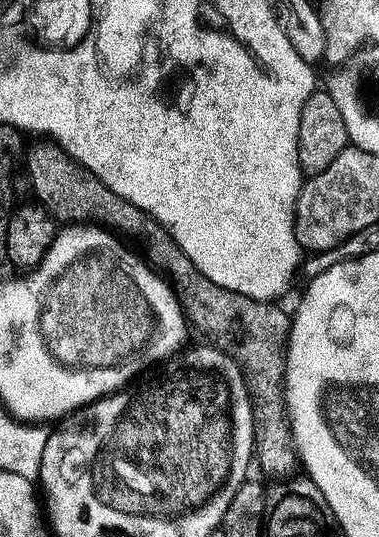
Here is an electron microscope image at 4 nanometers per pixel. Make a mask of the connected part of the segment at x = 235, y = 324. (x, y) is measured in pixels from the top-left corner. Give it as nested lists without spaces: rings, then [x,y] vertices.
[[[39,143],[43,144],[37,144],[27,152],[29,180],[37,195],[34,196],[36,203],[41,204],[53,220],[65,226],[92,224],[104,226],[125,238],[141,236],[140,251],[144,259],[167,277],[181,307],[187,313],[188,323],[196,331],[198,328],[221,340],[217,341],[221,351],[229,353],[242,369],[248,370],[253,417],[257,427],[256,463],[259,468],[261,464],[262,470],[270,476],[270,481],[288,481],[296,473],[293,471],[299,468],[297,449],[293,446],[293,429],[289,427],[289,409],[285,406],[285,354],[289,350],[289,331],[293,328],[290,313],[285,313],[280,303],[252,300],[203,279],[191,258],[183,254],[162,224],[111,191],[99,177],[72,160],[58,144]]]

